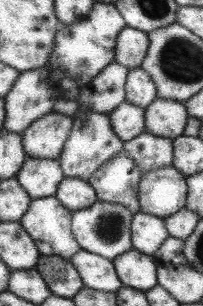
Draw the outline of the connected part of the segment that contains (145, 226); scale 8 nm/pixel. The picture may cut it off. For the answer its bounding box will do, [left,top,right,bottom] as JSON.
[130,213,168,256]

